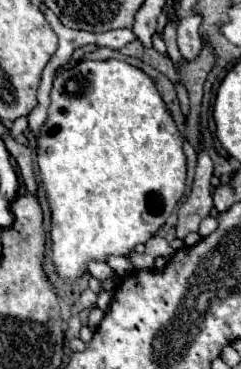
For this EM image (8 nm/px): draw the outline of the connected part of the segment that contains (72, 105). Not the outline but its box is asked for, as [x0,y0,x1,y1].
[37,60,187,284]

